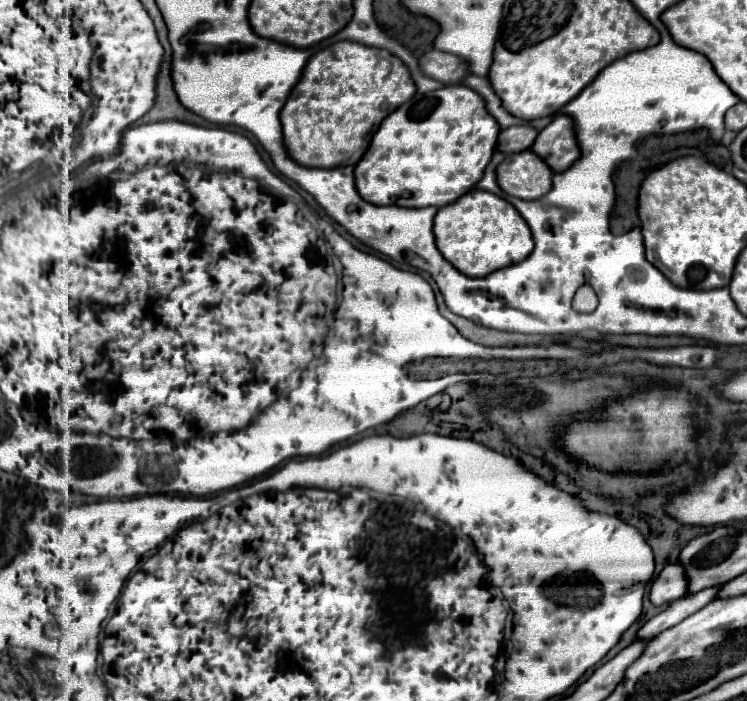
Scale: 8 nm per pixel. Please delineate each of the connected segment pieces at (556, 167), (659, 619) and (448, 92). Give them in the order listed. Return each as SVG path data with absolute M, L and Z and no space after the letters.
M558 114L544 130L540 130L532 152L538 154L552 172L564 172L580 158L580 148L574 138L572 120L566 114Z
M706 588L702 592L698 592L696 596L682 596L680 600L672 602L666 610L662 610L658 616L654 616L652 620L648 620L638 632L636 632L636 640L652 640L656 638L660 632L664 632L666 628L672 628L676 624L680 624L684 618L692 616L694 612L698 612L700 608L704 608L704 604L712 602L716 598L716 592L720 588Z
M462 84L446 86L428 94L416 94L412 100L408 100L382 120L380 130L372 136L366 154L354 168L356 190L364 200L372 204L394 202L408 208L450 204L478 184L486 164L494 154L498 132L500 128L496 120L492 120L492 116L486 112L480 94Z

